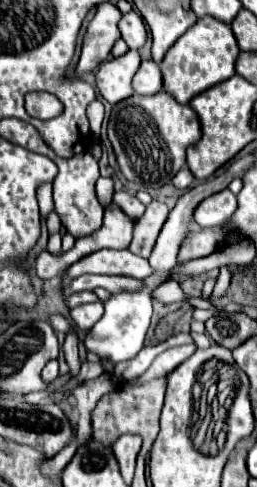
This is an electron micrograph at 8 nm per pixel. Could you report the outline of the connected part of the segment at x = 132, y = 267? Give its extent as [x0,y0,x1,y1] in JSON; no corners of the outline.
[61,250,153,286]

